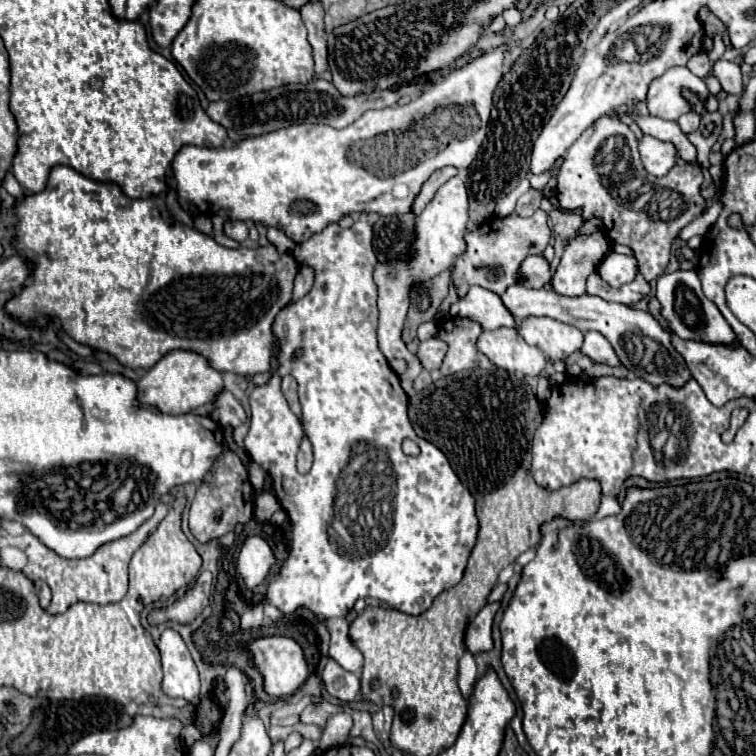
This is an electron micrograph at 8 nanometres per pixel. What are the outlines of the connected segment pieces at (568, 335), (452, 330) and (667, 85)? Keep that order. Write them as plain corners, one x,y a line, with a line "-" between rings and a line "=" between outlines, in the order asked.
529,315
521,319
517,331
529,345
535,345
549,355
549,359
563,359
569,353
579,351
583,343
583,333
579,329
549,317
=
447,319
439,325
437,339
443,339
447,343
447,355
441,365
441,375
453,375
463,369
475,369
483,367
489,369
489,359
475,349
475,341
481,333
481,325
473,323
469,319
=
671,67
665,75
657,77
647,93
647,107
649,113
661,119
677,121
681,115
691,111
691,103
683,99
683,89
699,95
699,99
707,99
711,93
707,83
693,75
687,67

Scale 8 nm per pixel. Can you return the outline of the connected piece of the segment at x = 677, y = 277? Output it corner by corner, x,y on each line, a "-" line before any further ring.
677,269
673,273
663,273
657,281
655,295
663,307
663,317
669,321
671,329
681,339
693,339
693,341
705,341
705,343
737,343
735,333
719,313
713,301
709,301
701,291
701,281
697,273

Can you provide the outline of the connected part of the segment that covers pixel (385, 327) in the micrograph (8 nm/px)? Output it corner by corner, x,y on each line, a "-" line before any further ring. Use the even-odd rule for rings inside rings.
451,177
447,183
439,187
433,201
425,207
425,211
417,217
417,237
411,245
413,257
409,261
391,261
391,263
377,263
375,267
375,283
379,287
379,329
377,329
377,341
379,349
385,355
387,361
399,357
405,361
411,361
411,353
407,351
401,331
403,321
407,315
407,303
409,303
409,289
417,281
427,281
441,271
453,267
455,259
465,251
465,225
467,225
467,191
461,177

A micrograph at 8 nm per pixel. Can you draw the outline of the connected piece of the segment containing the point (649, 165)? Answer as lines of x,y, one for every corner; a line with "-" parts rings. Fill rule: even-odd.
643,135
639,139
639,153
641,153
641,161
647,173
655,177
667,175
679,157
677,147
673,143
667,143
649,135

